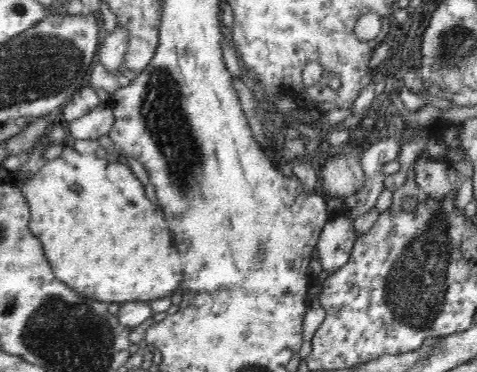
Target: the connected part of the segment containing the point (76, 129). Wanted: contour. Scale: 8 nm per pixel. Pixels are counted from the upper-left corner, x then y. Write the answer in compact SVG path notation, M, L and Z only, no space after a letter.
M101 102L92 112L68 122L69 140L96 140L106 136L114 124L112 107Z

